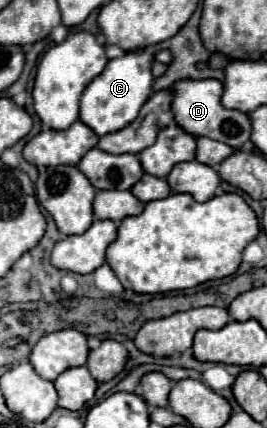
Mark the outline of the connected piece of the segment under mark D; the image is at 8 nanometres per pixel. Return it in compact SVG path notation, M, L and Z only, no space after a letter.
M178 80L172 88L172 114L176 124L192 134L192 136L206 136L224 144L230 144L232 148L240 148L250 138L250 118L244 112L228 110L220 104L222 96L222 82L220 80Z

